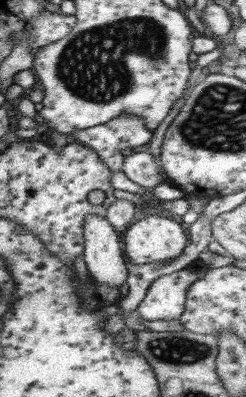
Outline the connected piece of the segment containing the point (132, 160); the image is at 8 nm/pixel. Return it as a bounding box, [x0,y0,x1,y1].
[123,150,167,190]

